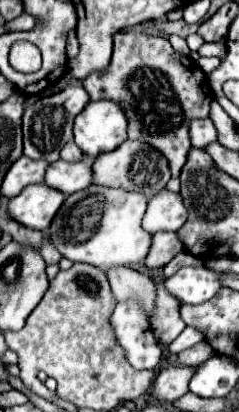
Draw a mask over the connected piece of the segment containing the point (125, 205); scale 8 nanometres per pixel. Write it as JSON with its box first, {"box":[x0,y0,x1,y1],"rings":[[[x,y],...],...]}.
{"box":[50,184,152,270],"rings":[[[92,184],[86,190],[80,190],[76,194],[70,194],[64,200],[64,206],[56,214],[50,226],[50,238],[60,250],[64,258],[70,258],[72,262],[86,262],[92,266],[98,266],[106,270],[108,266],[134,266],[144,262],[144,258],[150,252],[152,246],[152,234],[142,228],[142,218],[148,206],[148,198],[140,192],[128,192],[122,188],[108,188]]]}

